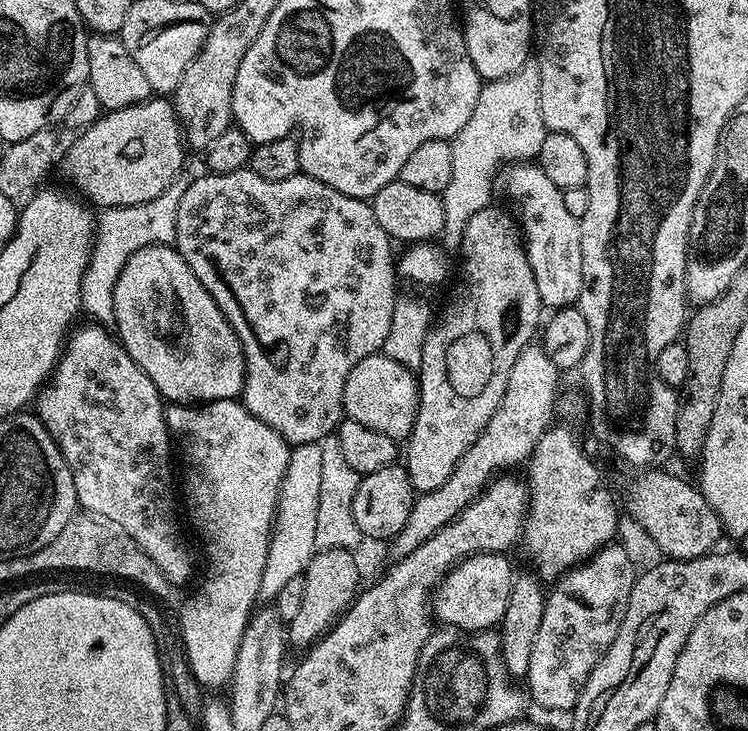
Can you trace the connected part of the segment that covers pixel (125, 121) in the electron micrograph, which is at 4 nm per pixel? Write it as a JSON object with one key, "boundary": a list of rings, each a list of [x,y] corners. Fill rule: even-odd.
{"boundary":[[[149,98],[143,104],[113,108],[100,115],[104,116],[98,117],[69,146],[65,156],[63,153],[62,164],[64,160],[64,172],[73,184],[71,187],[89,205],[100,210],[145,204],[158,198],[158,194],[162,194],[162,190],[166,190],[166,186],[170,186],[170,182],[174,182],[176,175],[185,167],[186,141],[184,129],[180,127],[180,119],[176,117],[175,103],[168,98]]]}

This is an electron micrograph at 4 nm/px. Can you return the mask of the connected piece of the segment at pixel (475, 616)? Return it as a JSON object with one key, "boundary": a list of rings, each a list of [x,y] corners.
{"boundary":[[[482,552],[478,556],[468,556],[451,568],[444,581],[436,587],[430,605],[435,619],[441,625],[460,628],[463,632],[486,632],[495,629],[506,614],[510,602],[510,586],[514,567],[507,555],[498,552]]]}

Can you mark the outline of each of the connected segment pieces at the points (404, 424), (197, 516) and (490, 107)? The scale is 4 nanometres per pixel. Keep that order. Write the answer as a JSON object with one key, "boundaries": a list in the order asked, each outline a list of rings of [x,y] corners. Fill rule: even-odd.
{"boundaries":[[[[377,354],[362,358],[354,370],[346,378],[344,387],[344,416],[354,422],[362,422],[362,426],[370,426],[370,430],[378,430],[378,434],[386,434],[386,438],[397,442],[407,441],[418,414],[420,405],[420,382],[417,373],[411,368],[402,366],[402,362],[394,362],[394,358]]],[[[239,399],[235,400],[210,400],[195,406],[191,404],[169,403],[164,409],[164,417],[168,423],[168,431],[172,433],[175,447],[178,449],[178,456],[184,459],[184,496],[182,492],[182,504],[188,507],[188,516],[192,519],[192,524],[196,527],[196,532],[200,535],[200,540],[204,543],[204,556],[208,559],[208,565],[204,568],[204,581],[196,588],[196,593],[178,608],[180,612],[180,636],[184,639],[183,655],[188,661],[189,669],[193,672],[194,678],[205,689],[220,688],[229,683],[232,679],[234,662],[238,658],[238,650],[242,642],[242,634],[248,625],[248,617],[253,615],[254,609],[260,600],[260,587],[262,586],[262,570],[266,570],[266,554],[270,550],[270,540],[272,529],[276,526],[276,507],[280,497],[280,483],[286,474],[288,465],[288,453],[290,446],[277,434],[266,422],[254,418],[250,410]]],[[[529,62],[514,74],[487,81],[481,87],[470,122],[450,141],[454,150],[454,174],[442,194],[446,210],[442,237],[445,249],[459,249],[466,222],[470,222],[478,210],[493,203],[492,183],[500,167],[539,157],[545,131],[540,109],[540,71],[535,63]]]]}

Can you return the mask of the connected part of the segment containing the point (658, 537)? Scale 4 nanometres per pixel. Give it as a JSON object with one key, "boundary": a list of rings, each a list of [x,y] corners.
{"boundary":[[[648,470],[637,475],[640,477],[628,488],[628,512],[667,559],[693,560],[705,556],[719,545],[716,543],[720,535],[725,535],[724,524],[695,483],[687,484],[664,471],[668,470]]]}

